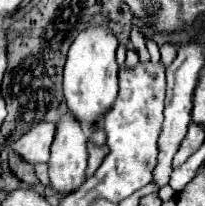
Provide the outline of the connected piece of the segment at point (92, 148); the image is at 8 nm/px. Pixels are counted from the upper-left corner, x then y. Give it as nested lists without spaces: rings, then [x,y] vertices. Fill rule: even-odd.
[[[90,141],[87,143],[88,149],[88,163],[86,168],[86,178],[94,175],[98,167],[101,165],[102,161],[108,154],[108,146],[106,144],[102,146],[96,146]]]

